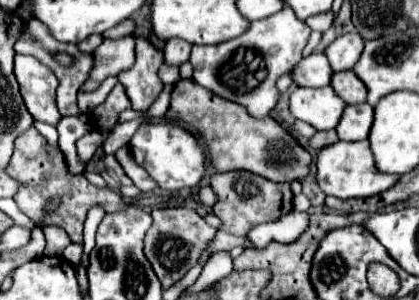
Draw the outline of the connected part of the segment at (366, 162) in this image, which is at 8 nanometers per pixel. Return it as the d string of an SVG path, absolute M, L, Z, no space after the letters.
M337 141L333 145L323 147L317 153L317 173L315 173L315 181L319 185L319 189L325 195L331 193L341 193L335 195L339 199L355 199L355 197L373 197L381 191L385 191L387 187L391 187L399 177L397 175L383 175L373 167L373 155L369 151L369 143L367 141L355 141L355 143L347 143L347 141Z

